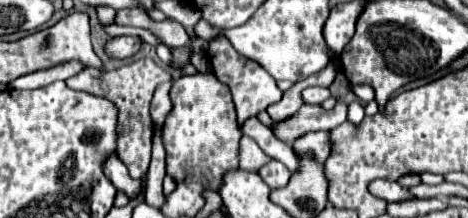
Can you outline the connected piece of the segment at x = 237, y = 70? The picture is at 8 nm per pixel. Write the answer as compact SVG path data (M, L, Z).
M225 35L213 37L213 39L209 41L209 53L207 53L207 57L209 57L209 61L211 61L213 75L231 89L233 103L235 103L235 109L237 109L237 121L239 121L239 125L241 125L247 117L253 117L253 115L257 115L259 111L267 109L267 105L281 101L283 93L281 93L281 89L277 87L277 81L275 81L267 71L263 71L263 67L257 65L253 59L243 57L241 53L235 53L233 45L229 43L229 39L227 39Z

